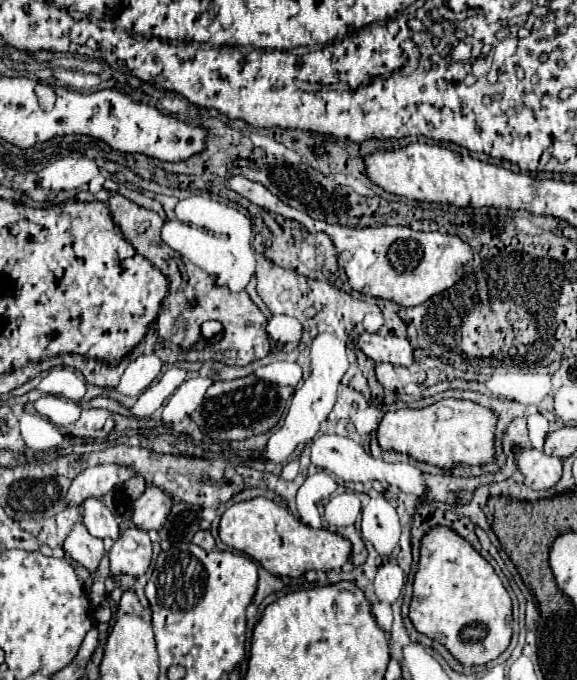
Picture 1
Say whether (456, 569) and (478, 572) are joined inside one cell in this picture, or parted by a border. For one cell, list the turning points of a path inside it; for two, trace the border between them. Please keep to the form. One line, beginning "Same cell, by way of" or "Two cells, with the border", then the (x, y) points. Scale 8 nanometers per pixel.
Same cell, by way of (468, 561)

